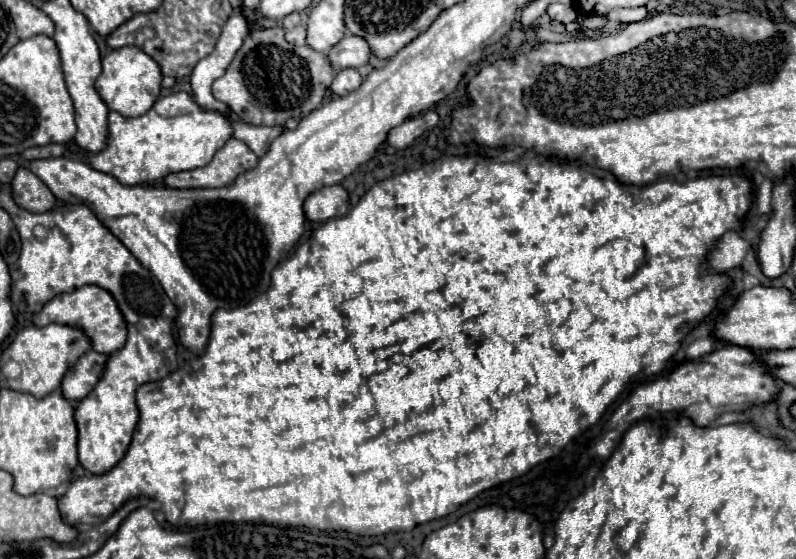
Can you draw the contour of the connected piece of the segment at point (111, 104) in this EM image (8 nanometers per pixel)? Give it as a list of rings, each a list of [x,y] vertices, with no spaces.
[[[124,46],[108,52],[102,58],[102,74],[96,80],[96,92],[112,112],[120,112],[122,116],[142,116],[152,108],[156,98],[160,96],[162,72],[160,66],[144,54],[136,46]]]

